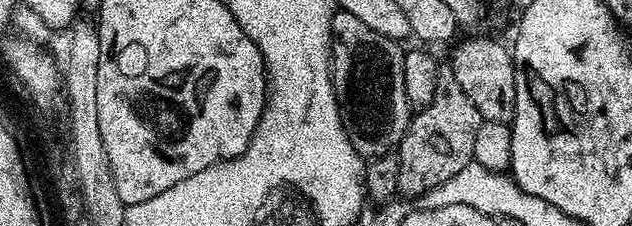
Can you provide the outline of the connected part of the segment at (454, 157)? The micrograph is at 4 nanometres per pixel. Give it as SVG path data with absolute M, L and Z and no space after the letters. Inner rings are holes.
M446 65L439 66L438 84L432 101L411 118L396 148L400 165L399 192L403 196L427 195L432 189L444 185L448 177L456 177L464 165L474 162L472 145L476 142L476 129L480 129L482 121L476 105L460 97L453 70Z

